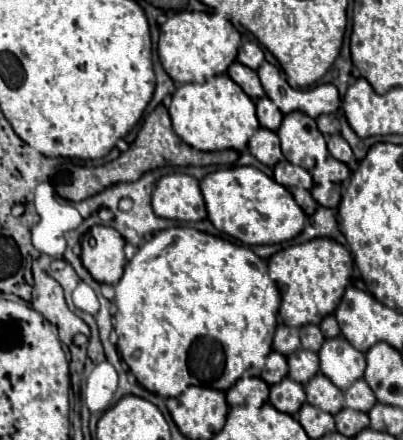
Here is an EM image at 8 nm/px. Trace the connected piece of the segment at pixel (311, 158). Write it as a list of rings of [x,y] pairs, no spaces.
[[[291,112],[283,116],[283,124],[277,130],[281,140],[283,156],[301,168],[313,170],[317,156],[327,156],[327,144],[323,134],[317,130],[313,118],[301,112]]]

